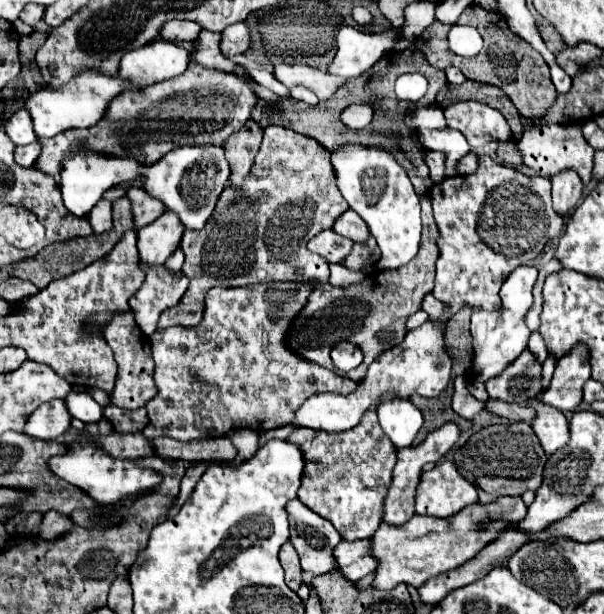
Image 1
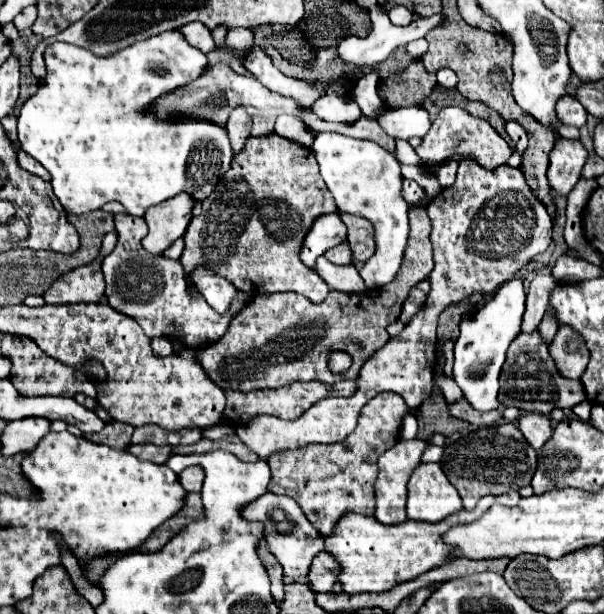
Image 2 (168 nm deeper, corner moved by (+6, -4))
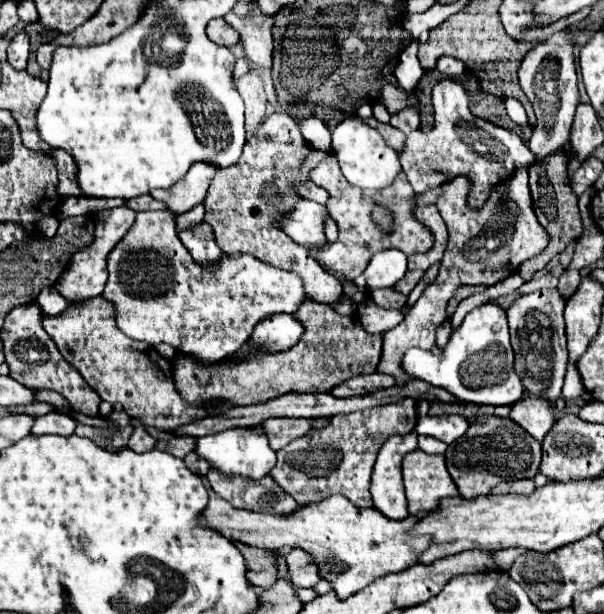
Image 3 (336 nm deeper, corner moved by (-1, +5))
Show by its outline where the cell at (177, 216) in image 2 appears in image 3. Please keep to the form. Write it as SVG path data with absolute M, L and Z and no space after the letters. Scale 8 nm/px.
M196 162L188 170L186 178L182 182L178 182L178 186L172 186L170 190L154 190L152 198L164 202L166 210L174 216L190 212L196 204L204 202L214 174L216 174L214 166L204 164L204 162Z

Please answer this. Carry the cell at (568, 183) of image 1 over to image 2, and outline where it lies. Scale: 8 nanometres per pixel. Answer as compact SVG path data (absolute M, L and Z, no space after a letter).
M559 139L549 155L547 179L557 195L569 195L581 177L581 167L585 165L587 151L581 139Z

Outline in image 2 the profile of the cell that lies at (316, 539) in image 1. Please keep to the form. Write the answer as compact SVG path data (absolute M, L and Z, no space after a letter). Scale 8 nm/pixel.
M273 493L261 495L259 499L247 503L247 507L243 507L243 519L263 523L263 541L265 541L267 549L277 557L277 561L281 563L287 577L291 577L293 581L303 581L305 575L309 573L311 559L319 551L323 551L323 539L319 537L319 531L315 531L315 527L307 521L301 507L295 503L295 499L283 497L283 495L273 495Z

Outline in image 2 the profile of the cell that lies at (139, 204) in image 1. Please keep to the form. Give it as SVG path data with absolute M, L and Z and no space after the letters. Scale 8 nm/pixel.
M115 215L115 229L119 235L117 247L103 259L103 277L105 277L105 297L107 303L127 315L135 317L147 337L165 337L177 339L183 343L183 349L201 349L219 341L235 315L245 307L247 293L237 291L231 307L221 315L207 305L201 295L187 293L187 279L183 265L179 261L167 259L165 255L151 255L143 249L141 239L147 235L147 223L143 217L131 215Z

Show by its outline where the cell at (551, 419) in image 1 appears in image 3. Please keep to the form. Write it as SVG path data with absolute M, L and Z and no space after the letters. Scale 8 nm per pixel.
M526 396L526 398L518 400L516 404L512 404L512 412L510 412L510 418L514 422L518 422L538 442L544 440L546 432L556 422L554 414L552 414L552 408L546 402L548 402L546 398Z

